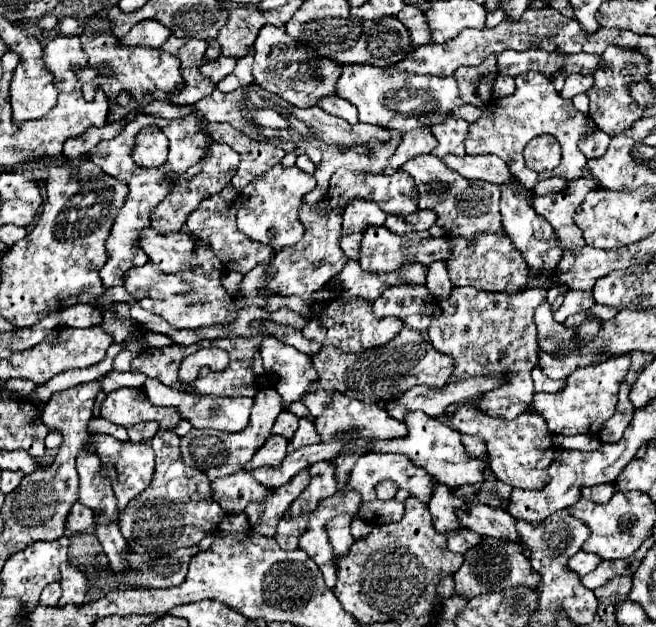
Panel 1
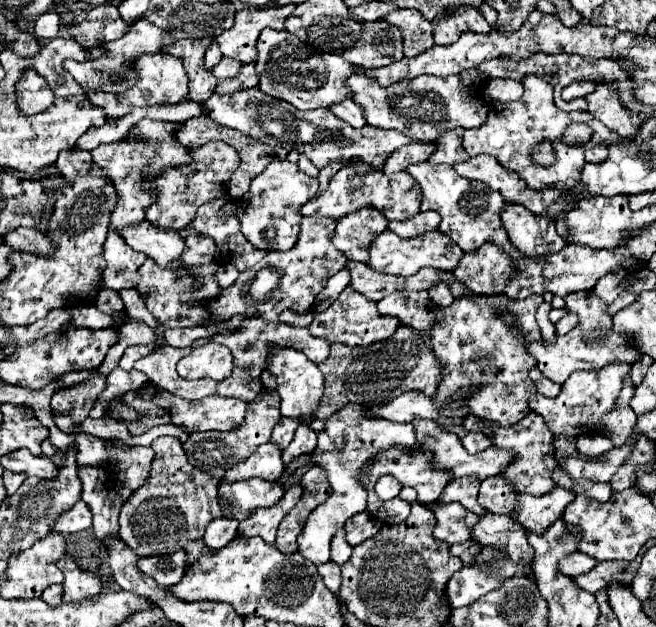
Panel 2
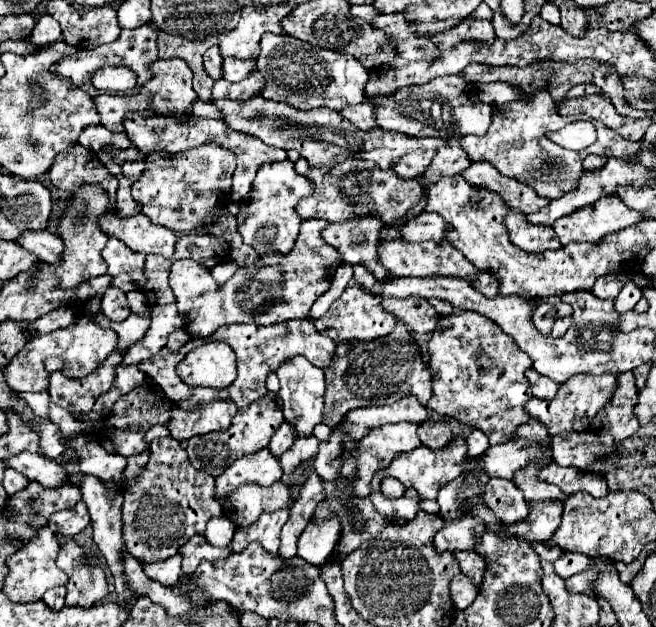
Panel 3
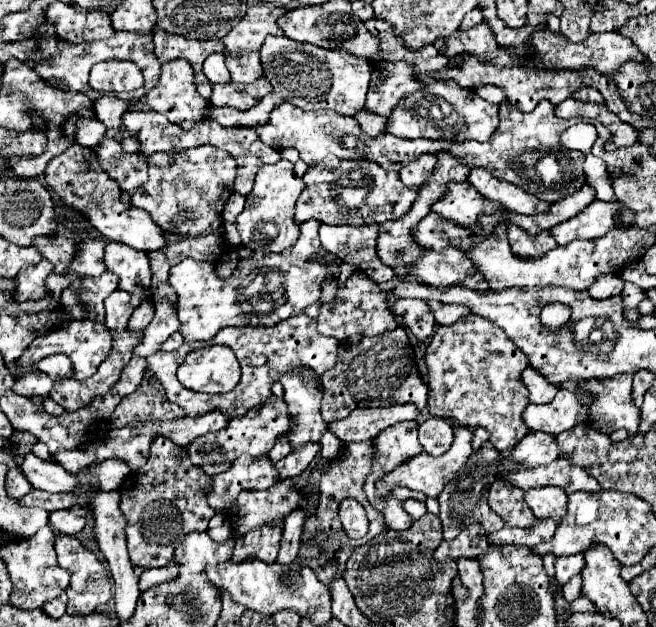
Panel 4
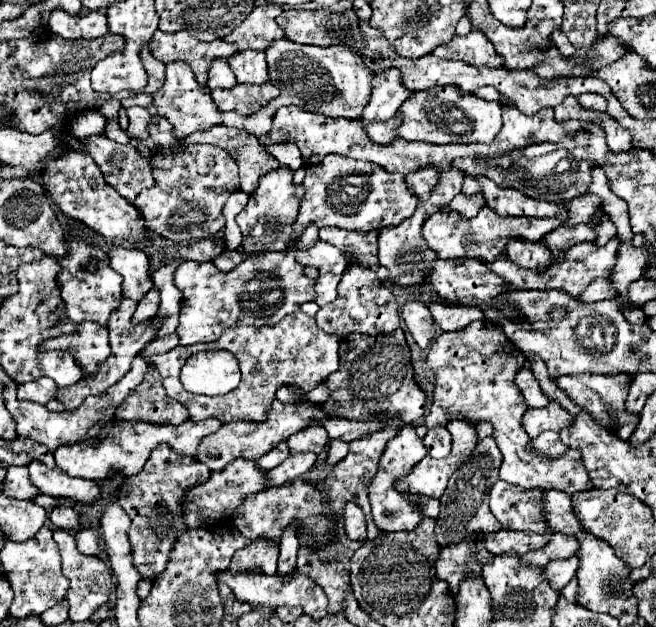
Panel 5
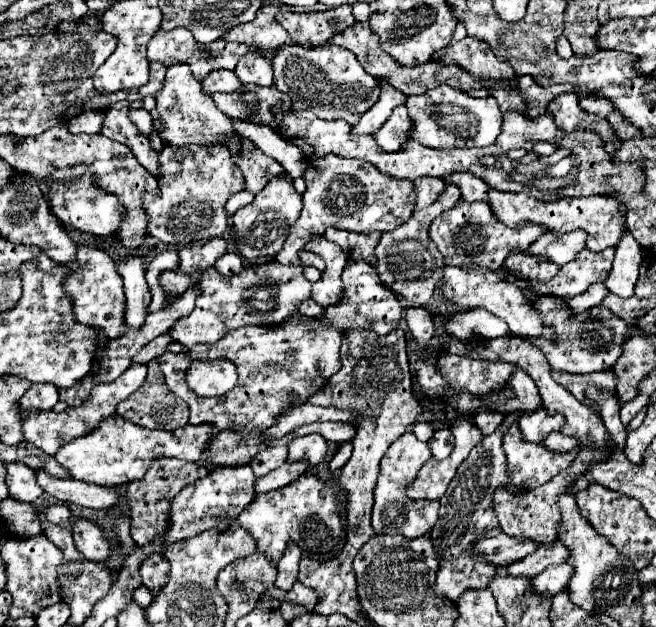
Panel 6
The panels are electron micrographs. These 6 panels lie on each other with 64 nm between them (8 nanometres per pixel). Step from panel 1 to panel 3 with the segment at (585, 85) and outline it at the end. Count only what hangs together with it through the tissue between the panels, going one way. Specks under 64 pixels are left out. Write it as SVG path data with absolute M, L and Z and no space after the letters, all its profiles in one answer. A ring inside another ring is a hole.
M576 84L576 86L572 86L572 88L568 90L566 98L568 98L568 100L572 100L572 98L582 98L582 96L594 94L594 92L596 92L596 88L594 88L592 84Z

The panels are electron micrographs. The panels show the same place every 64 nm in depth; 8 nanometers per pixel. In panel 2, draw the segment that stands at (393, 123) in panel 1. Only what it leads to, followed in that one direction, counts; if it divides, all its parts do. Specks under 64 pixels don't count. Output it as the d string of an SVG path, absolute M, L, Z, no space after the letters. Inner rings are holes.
M366 72L350 74L346 80L350 98L362 106L364 120L376 128L390 128L408 134L412 140L434 140L444 128L478 128L488 114L480 98L470 98L458 76L418 76L414 80L400 80L390 86L380 86Z

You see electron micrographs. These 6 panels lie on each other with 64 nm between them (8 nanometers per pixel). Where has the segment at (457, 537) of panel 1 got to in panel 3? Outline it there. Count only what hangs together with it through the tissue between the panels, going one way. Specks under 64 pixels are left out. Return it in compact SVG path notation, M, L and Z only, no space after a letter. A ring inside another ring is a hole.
M470 548L470 550L464 550L464 552L454 552L454 556L460 562L460 570L464 574L468 574L468 576L472 574L472 580L476 580L476 582L482 580L486 564L484 564L484 558L476 550Z

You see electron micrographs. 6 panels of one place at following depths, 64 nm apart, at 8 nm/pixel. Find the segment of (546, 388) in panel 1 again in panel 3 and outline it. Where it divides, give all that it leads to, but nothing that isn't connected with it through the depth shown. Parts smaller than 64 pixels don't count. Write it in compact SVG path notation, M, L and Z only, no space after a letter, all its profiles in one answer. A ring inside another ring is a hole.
M528 370L528 380L530 380L530 388L532 388L534 396L550 400L558 392L558 384L548 380L548 378L544 378L544 376L540 376L536 370Z

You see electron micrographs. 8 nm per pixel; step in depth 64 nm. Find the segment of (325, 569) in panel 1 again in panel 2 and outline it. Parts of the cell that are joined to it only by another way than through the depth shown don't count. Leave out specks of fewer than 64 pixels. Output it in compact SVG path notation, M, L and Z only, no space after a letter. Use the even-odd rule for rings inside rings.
M326 562L326 564L320 564L318 566L318 572L324 578L326 588L332 594L336 594L338 588L340 588L340 566L336 566L336 562Z

